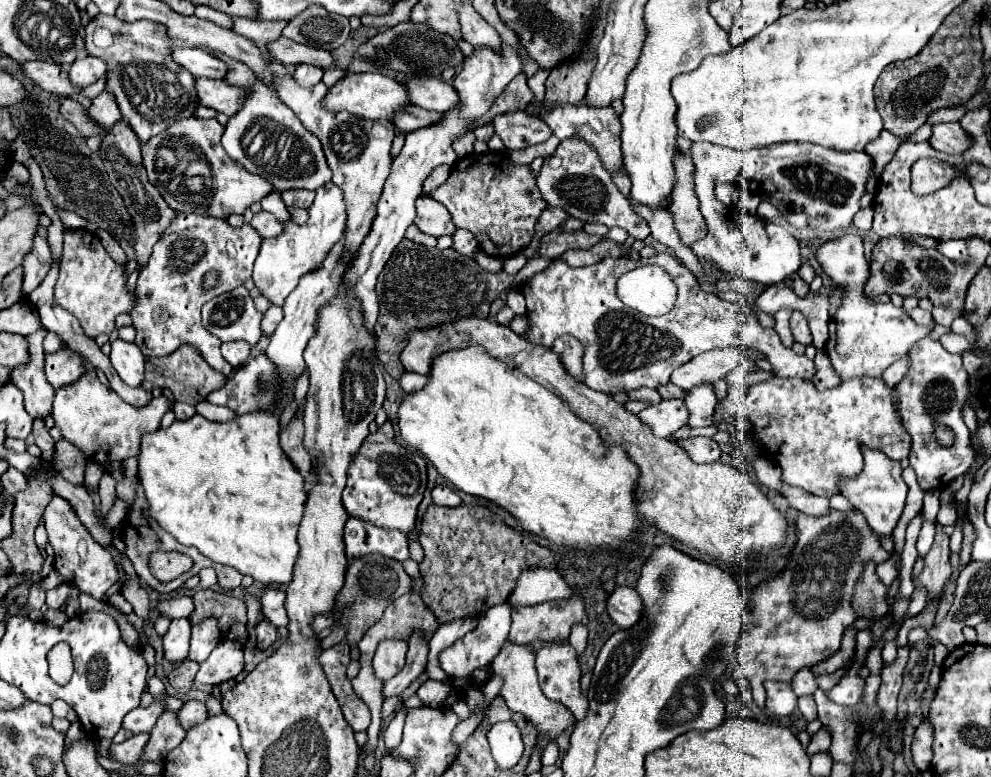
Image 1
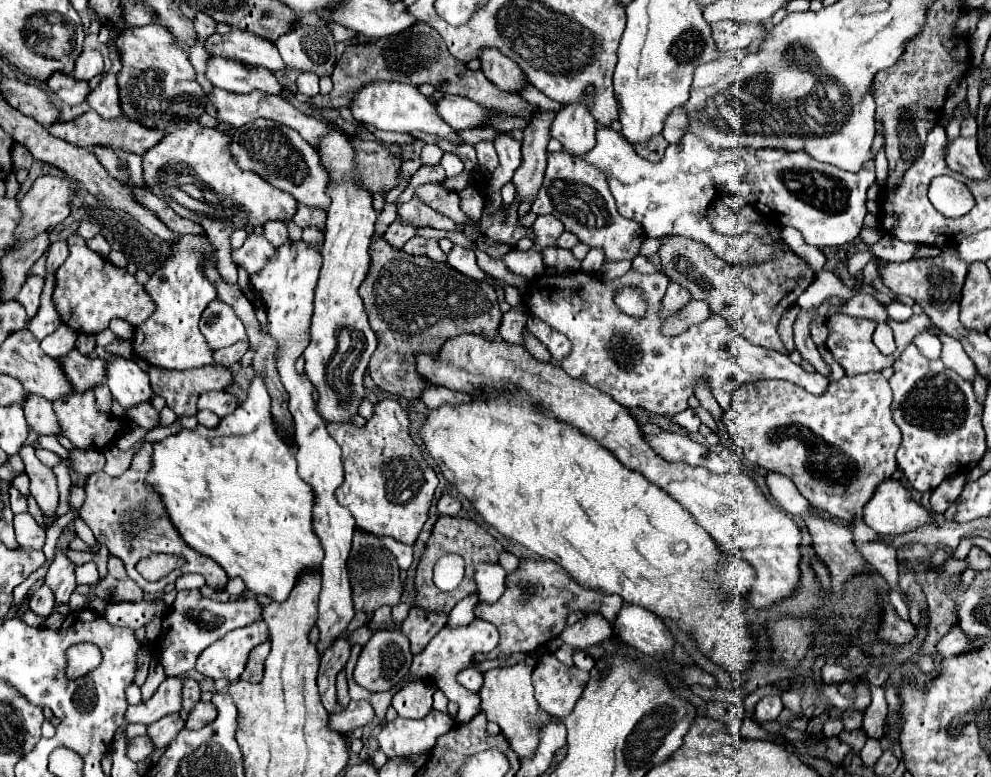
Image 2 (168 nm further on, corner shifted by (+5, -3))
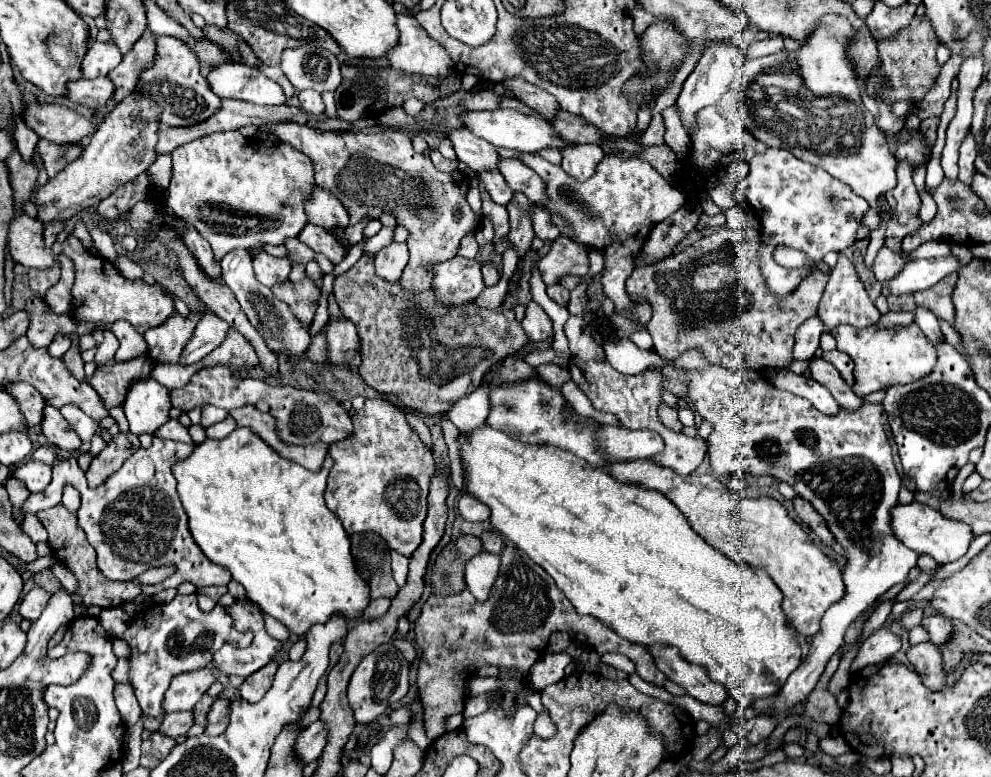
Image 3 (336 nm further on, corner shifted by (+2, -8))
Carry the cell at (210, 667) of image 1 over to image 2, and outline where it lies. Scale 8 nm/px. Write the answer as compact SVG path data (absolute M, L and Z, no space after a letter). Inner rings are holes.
M264 621L234 629L222 639L212 643L196 661L196 671L210 679L238 681L252 647L268 639L268 627Z

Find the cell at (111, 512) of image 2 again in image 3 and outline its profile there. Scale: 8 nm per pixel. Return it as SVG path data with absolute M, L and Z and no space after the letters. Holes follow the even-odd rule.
M153 438L153 444L143 450L139 448L117 472L113 472L113 476L109 476L105 482L101 482L97 488L89 488L85 472L79 468L77 458L65 458L61 462L57 462L53 466L53 480L51 484L37 494L31 494L25 504L23 504L23 512L33 512L37 514L39 510L57 506L61 502L61 492L65 486L75 486L81 494L81 506L77 510L79 516L79 526L83 528L83 532L87 534L87 540L93 544L95 552L97 552L97 568L103 572L103 576L107 576L109 580L117 580L117 582L131 582L137 576L141 576L145 570L149 568L159 568L165 564L173 564L175 566L175 574L171 574L169 578L165 578L159 584L141 584L143 594L147 596L155 596L157 592L165 590L165 588L177 588L183 582L191 582L197 588L205 588L205 586L227 586L231 582L229 572L225 572L225 568L221 568L219 564L213 564L211 560L205 560L205 554L201 552L201 548L197 548L197 544L193 544L193 536L189 536L189 528L187 528L187 516L185 510L177 498L177 490L175 490L175 476L171 472L173 464L177 460L183 460L185 456L189 456L193 452L193 444L181 444L175 440L165 440L165 438Z

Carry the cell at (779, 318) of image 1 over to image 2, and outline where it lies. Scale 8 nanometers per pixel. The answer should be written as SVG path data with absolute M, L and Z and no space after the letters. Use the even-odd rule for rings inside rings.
M800 305L790 307L790 311L786 311L786 315L782 315L782 319L778 323L778 333L782 335L782 343L784 343L784 347L788 351L794 351L794 343L792 343L792 323L794 323L798 311L800 311Z

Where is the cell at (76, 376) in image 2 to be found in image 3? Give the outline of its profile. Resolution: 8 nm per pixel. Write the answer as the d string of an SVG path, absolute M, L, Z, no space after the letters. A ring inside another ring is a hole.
M145 354L129 362L121 362L121 364L115 362L97 368L89 384L97 390L105 408L115 408L125 402L125 392L129 390L129 384L133 380L149 378L151 370L153 370L153 358Z

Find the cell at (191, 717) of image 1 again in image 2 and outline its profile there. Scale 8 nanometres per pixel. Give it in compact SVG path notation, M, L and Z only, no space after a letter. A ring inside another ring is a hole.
M200 701L198 705L194 705L194 709L188 713L188 719L186 719L186 727L188 729L202 729L204 725L212 723L214 717L216 717L216 707L212 703L204 703Z

